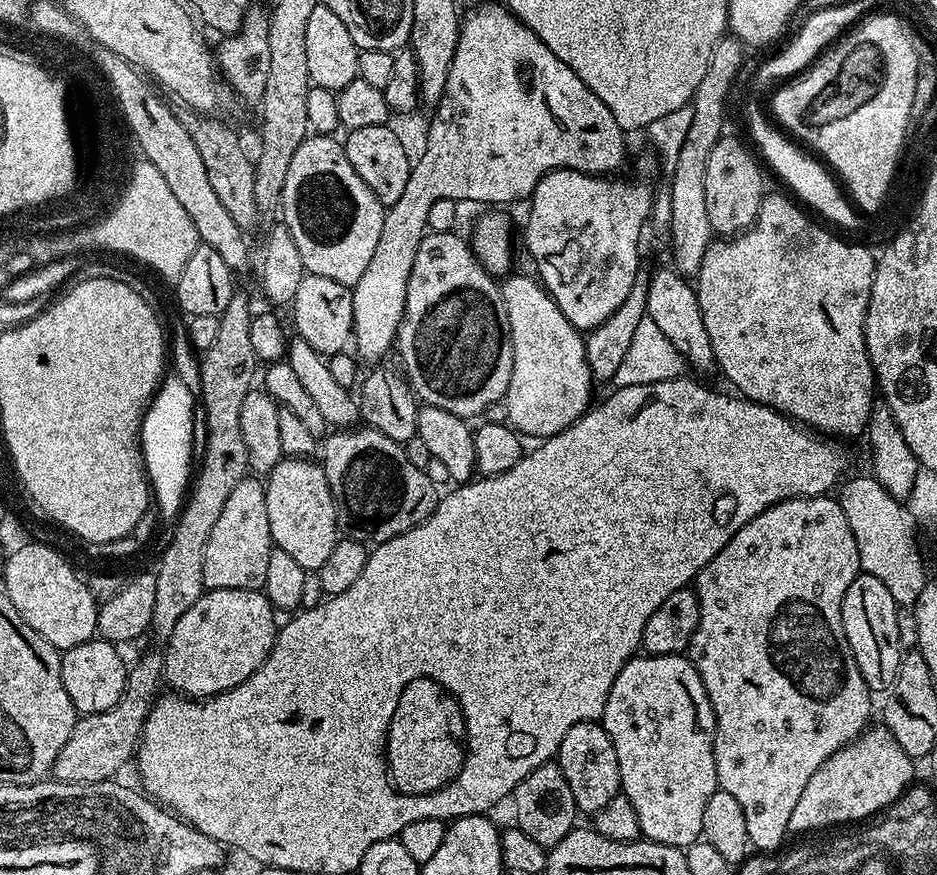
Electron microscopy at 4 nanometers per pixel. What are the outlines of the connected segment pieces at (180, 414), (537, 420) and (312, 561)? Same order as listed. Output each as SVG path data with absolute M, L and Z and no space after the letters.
M170 374L170 377L168 375L163 379L163 382L161 383L161 386L159 387L159 390L157 393L153 396L151 402L149 403L148 408L145 409L145 416L144 420L141 424L141 455L144 458L144 465L145 465L145 475L147 476L149 480L149 487L152 491L152 496L154 499L154 507L157 511L157 515L159 516L159 519L161 521L168 520L168 522L173 521L176 516L178 516L183 509L183 501L185 499L190 479L192 476L192 465L194 462L194 456L192 460L192 438L194 436L194 410L196 411L196 394L195 391L192 389L190 390L189 384L183 377L179 377L175 374Z
M505 275L500 284L500 293L502 302L506 306L512 339L510 384L504 395L502 408L508 411L507 423L517 433L525 437L528 435L536 436L535 438L547 438L566 430L579 416L583 416L588 411L593 403L594 381L586 362L584 336L581 329L574 327L566 318L566 314L562 314L562 310L539 279L531 280L528 276L512 275Z
M281 458L274 470L267 473L264 493L273 545L286 550L298 566L319 570L322 562L330 558L330 550L334 550L338 539L336 499L332 496L330 482L326 482L323 468L312 458Z

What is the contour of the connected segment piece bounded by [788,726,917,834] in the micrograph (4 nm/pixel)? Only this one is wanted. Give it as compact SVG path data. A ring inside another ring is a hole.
M869 726L845 748L839 748L806 782L806 790L790 813L789 833L816 832L819 828L832 828L835 824L864 822L890 806L917 779L913 757L898 746L898 738L883 726Z

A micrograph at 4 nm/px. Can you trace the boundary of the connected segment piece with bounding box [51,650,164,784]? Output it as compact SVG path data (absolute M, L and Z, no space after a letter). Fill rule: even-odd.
M163 651L148 652L133 664L131 661L127 673L128 683L122 698L110 706L110 710L84 714L77 719L71 738L66 746L62 746L62 750L58 750L58 758L52 766L51 775L55 779L67 784L93 784L110 780L127 760L129 763L135 757L148 712L158 699L156 690L164 680Z

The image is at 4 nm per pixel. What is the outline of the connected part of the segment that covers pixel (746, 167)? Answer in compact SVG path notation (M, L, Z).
M724 134L706 158L702 202L710 216L713 233L720 238L739 236L741 232L751 228L766 195L764 176L760 173L761 161L748 153L749 145L745 144L729 134Z

